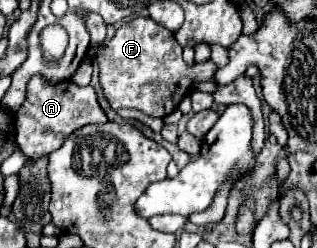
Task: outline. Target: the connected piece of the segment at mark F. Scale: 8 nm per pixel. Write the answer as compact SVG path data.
M136 17L124 23L108 45L96 51L96 57L100 63L100 83L110 105L114 109L140 109L152 117L172 113L196 81L212 81L216 71L210 61L188 67L182 59L182 47L176 43L174 33L154 23L150 17Z

